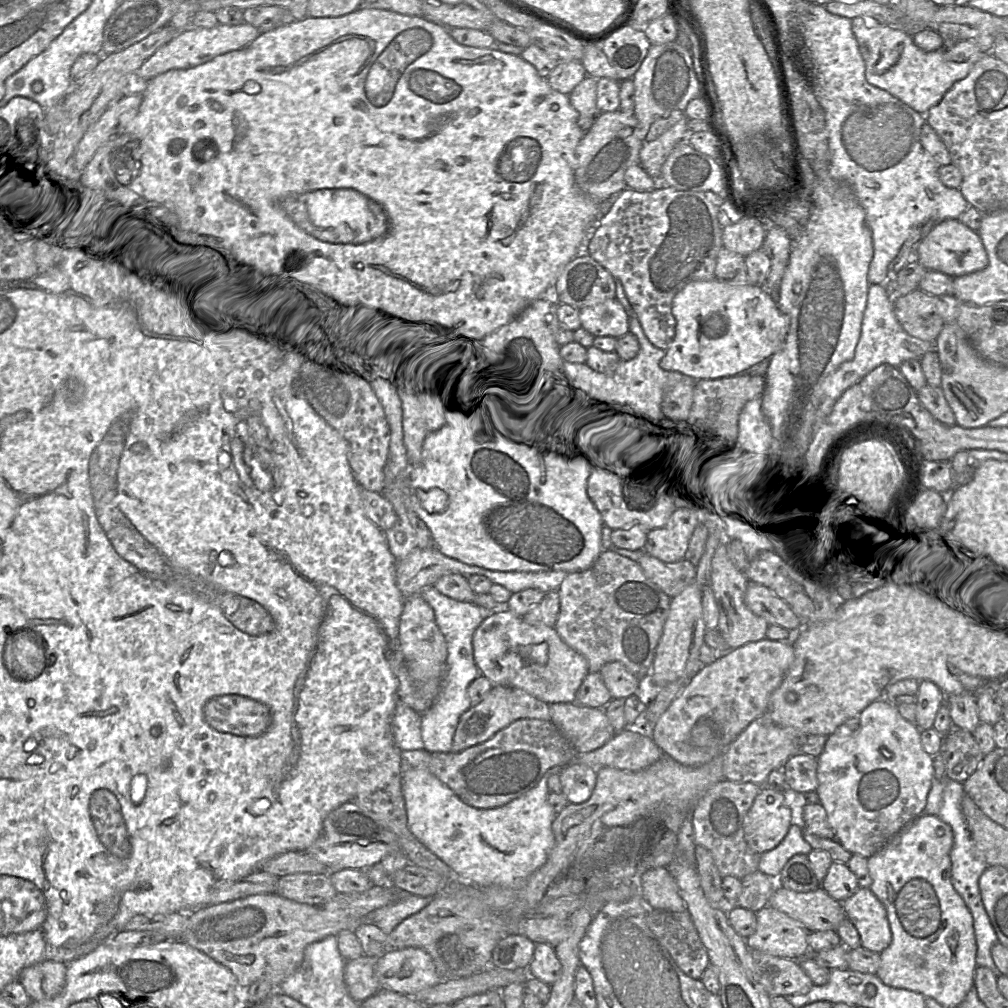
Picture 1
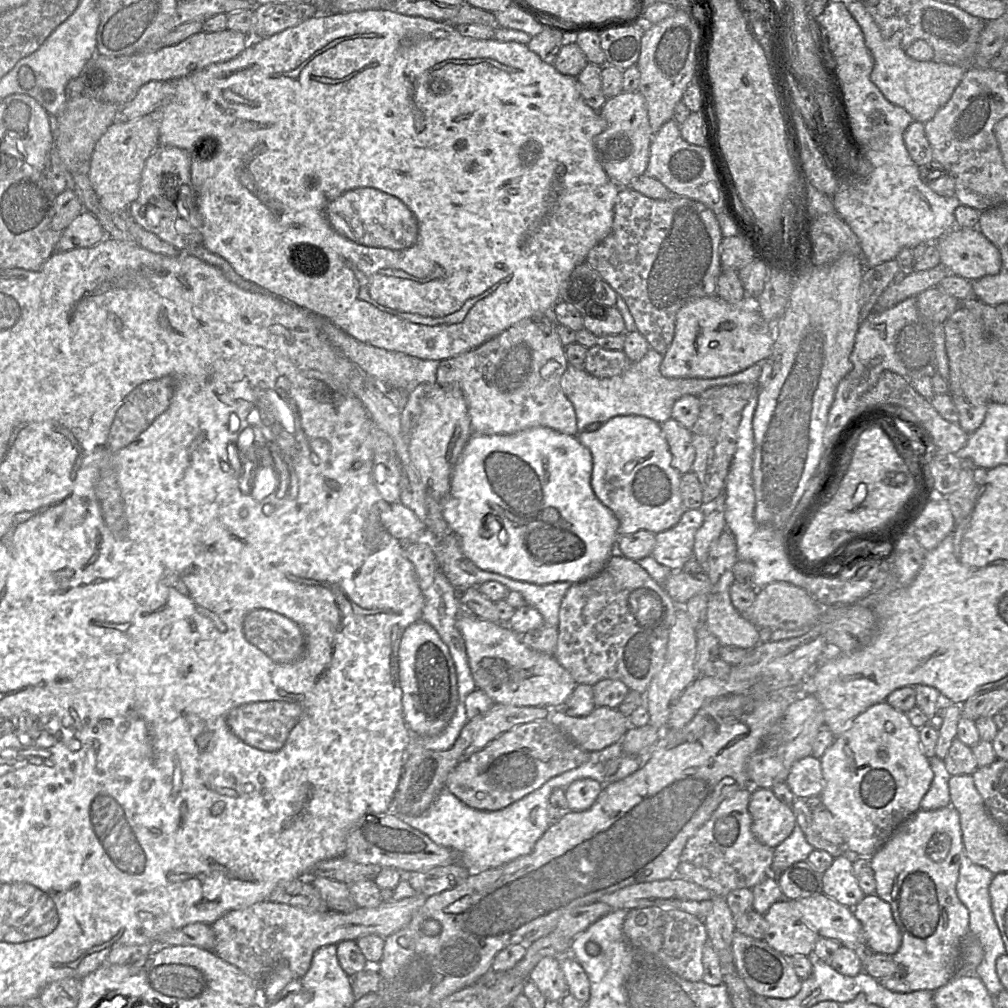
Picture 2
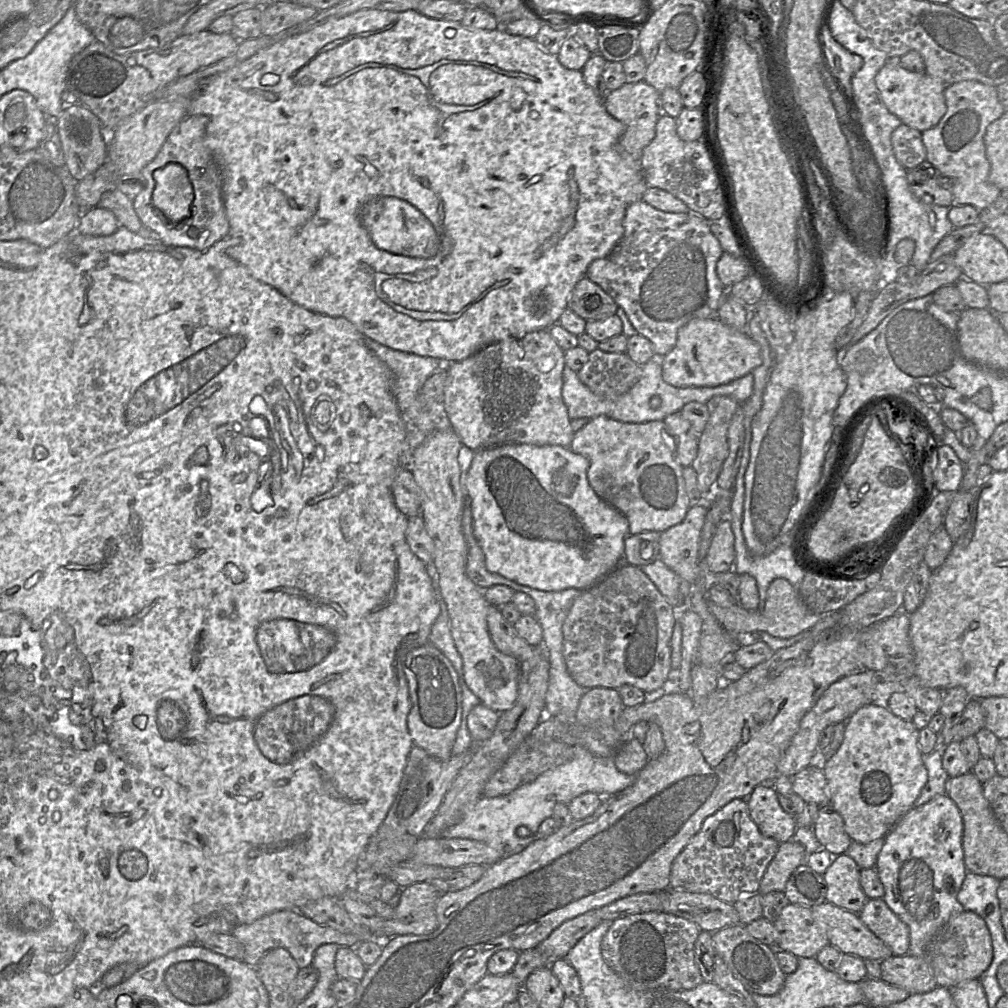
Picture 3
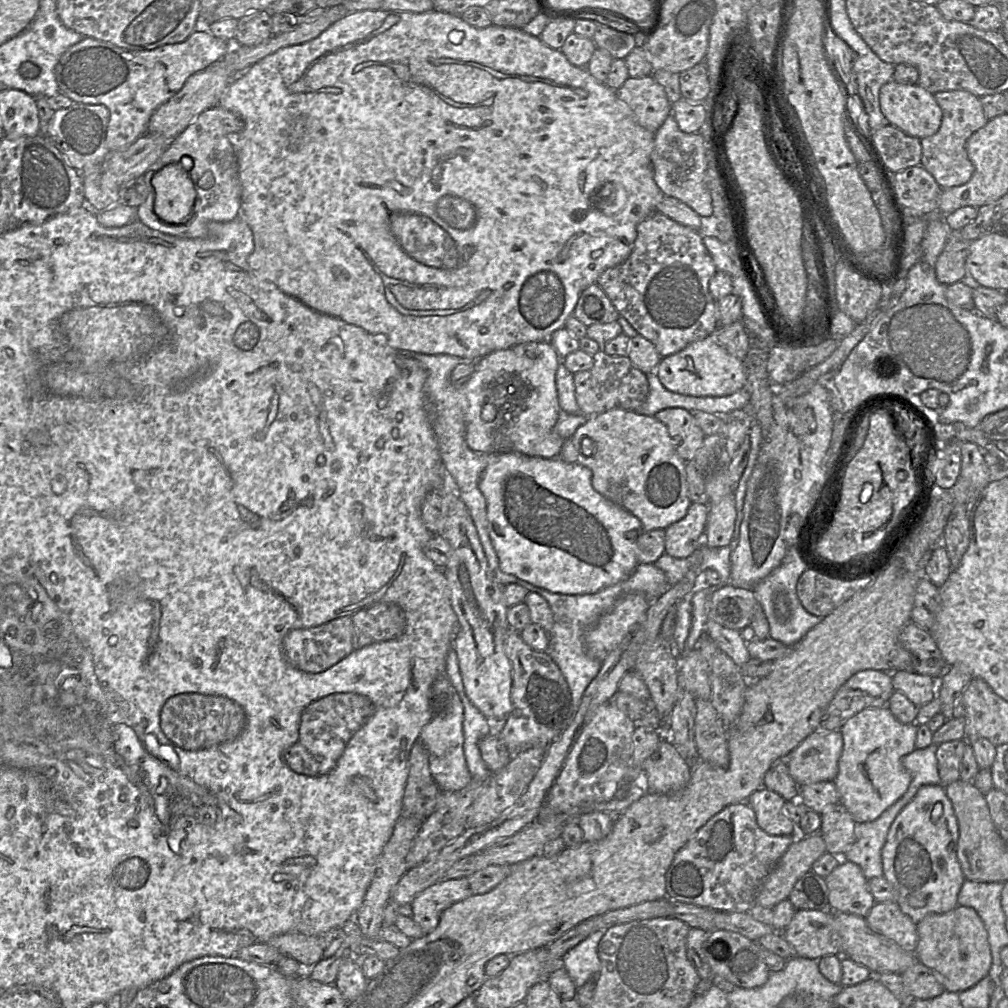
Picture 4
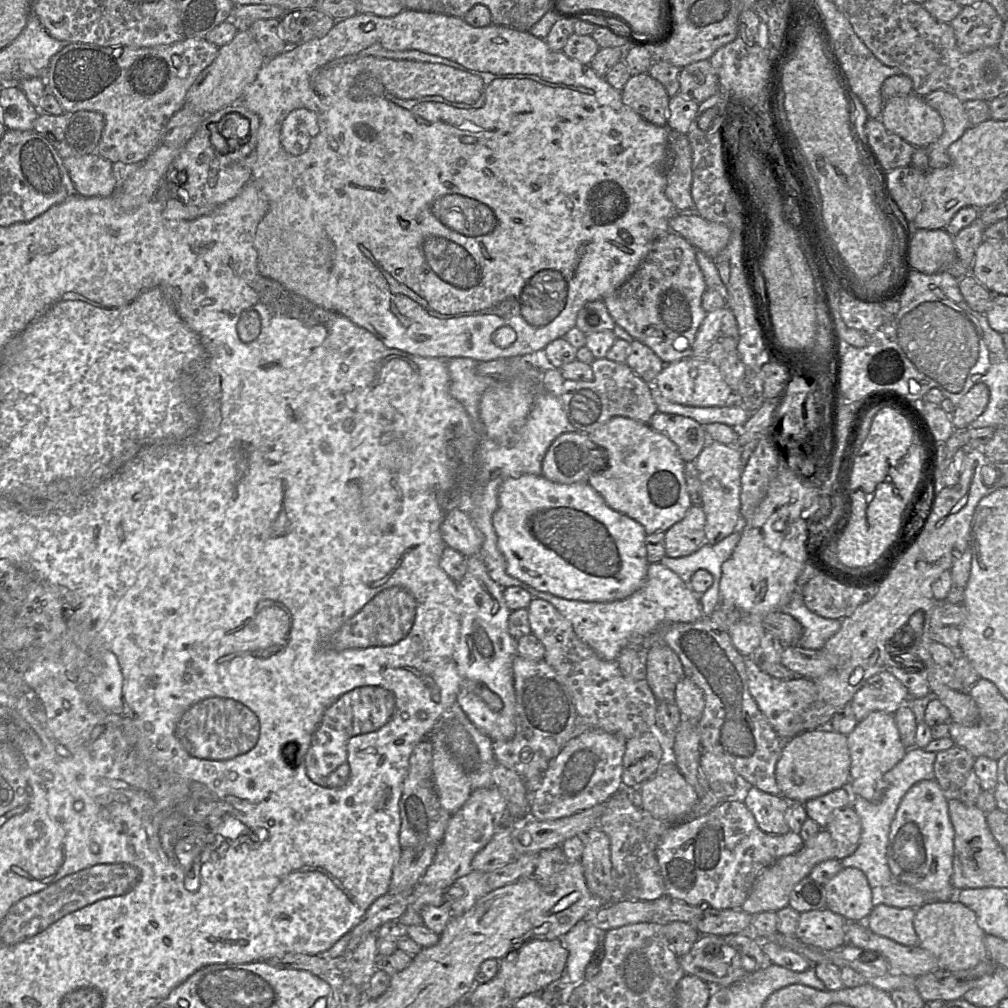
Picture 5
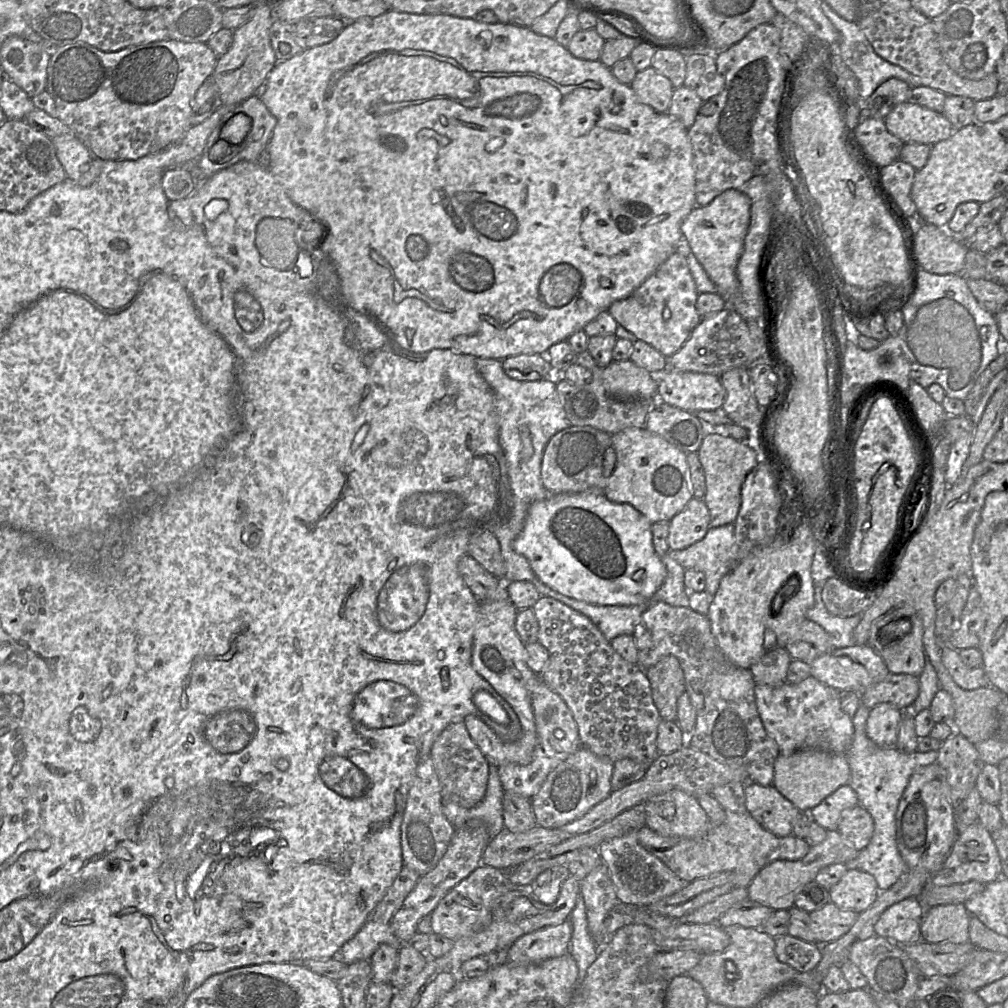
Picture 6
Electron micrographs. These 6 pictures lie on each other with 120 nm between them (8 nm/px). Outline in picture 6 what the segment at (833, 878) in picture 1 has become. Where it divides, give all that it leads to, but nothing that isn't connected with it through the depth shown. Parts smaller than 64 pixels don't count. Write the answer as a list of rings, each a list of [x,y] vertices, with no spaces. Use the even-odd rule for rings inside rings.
[[[848,869],[829,890],[830,901],[841,909],[864,912],[879,896],[877,881],[870,873]]]

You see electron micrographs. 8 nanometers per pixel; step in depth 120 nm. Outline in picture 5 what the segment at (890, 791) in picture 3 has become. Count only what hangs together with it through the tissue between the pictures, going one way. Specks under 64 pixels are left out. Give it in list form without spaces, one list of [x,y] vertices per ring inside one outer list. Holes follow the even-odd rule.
[[[879,710],[870,712],[857,722],[847,738],[851,757],[850,791],[853,796],[879,802],[885,791],[885,774],[905,756],[908,750],[901,741],[894,714]]]

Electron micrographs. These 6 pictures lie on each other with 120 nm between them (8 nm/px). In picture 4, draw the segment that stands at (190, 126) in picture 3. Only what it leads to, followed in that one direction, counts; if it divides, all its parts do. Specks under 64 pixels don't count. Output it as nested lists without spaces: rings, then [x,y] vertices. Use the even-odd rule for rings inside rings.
[[[221,106],[202,112],[182,133],[174,138],[168,149],[143,175],[148,187],[148,195],[138,208],[137,219],[154,230],[184,238],[204,238],[207,236],[209,222],[234,220],[240,213],[241,184],[235,150],[227,135],[240,133],[243,128],[244,121],[235,113]],[[179,162],[183,163],[195,185],[196,199],[193,215],[188,220],[180,223],[168,223],[160,219],[154,211],[155,191],[152,179],[159,169]]]

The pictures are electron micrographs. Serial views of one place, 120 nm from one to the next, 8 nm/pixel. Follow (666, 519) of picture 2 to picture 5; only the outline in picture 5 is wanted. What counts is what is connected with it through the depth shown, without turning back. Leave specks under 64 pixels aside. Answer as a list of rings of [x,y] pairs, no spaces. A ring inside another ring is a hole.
[[[614,417],[608,422],[603,424],[601,427],[588,434],[588,438],[597,446],[605,448],[607,452],[608,467],[599,468],[596,463],[596,470],[589,475],[588,483],[590,486],[605,500],[605,502],[615,511],[629,516],[630,518],[639,522],[645,529],[646,534],[649,535],[656,531],[664,531],[670,528],[673,524],[682,520],[686,515],[687,511],[692,505],[690,496],[686,489],[686,480],[684,476],[685,461],[679,454],[677,446],[663,433],[654,430],[649,423],[641,423],[639,421],[625,418],[625,417]]]

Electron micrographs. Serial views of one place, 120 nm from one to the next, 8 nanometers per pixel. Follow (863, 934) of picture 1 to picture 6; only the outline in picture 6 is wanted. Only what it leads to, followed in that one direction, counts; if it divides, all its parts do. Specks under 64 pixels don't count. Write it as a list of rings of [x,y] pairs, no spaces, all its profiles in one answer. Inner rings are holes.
[[[918,897],[896,902],[876,921],[875,934],[899,945],[917,943],[922,940],[920,922],[925,910]]]

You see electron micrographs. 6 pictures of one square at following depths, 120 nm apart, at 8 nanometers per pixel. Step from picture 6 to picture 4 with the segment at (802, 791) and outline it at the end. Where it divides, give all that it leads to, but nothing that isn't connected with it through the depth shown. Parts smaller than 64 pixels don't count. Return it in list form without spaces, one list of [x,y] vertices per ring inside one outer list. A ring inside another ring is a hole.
[[[840,730],[814,732],[806,737],[786,758],[789,773],[797,785],[833,781],[838,774],[843,749]]]

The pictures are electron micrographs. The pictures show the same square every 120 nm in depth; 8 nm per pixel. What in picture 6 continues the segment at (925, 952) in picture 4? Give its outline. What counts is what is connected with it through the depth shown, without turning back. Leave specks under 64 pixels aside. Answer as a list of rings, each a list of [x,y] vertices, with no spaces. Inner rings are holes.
[[[964,903],[927,908],[920,922],[922,940],[930,943],[969,942],[970,917]]]

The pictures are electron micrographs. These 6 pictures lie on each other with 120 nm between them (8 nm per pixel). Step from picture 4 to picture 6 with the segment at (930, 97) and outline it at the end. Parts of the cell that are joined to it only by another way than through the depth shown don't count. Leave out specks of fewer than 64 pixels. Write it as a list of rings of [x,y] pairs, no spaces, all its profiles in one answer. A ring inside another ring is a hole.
[[[908,101],[896,105],[884,118],[887,130],[905,143],[934,145],[955,131],[950,121],[936,112]]]

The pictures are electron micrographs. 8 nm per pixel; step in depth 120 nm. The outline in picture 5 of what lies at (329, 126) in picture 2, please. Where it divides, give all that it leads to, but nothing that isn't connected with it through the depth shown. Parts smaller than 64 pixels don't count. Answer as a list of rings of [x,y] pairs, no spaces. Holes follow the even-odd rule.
[[[404,9],[391,17],[358,13],[343,20],[336,20],[333,28],[325,36],[290,46],[281,54],[266,59],[256,79],[247,87],[239,102],[257,114],[260,119],[252,181],[259,187],[269,206],[256,230],[255,239],[259,240],[257,248],[260,255],[260,269],[265,275],[281,281],[287,289],[298,292],[315,305],[336,310],[349,317],[356,325],[365,328],[383,341],[387,347],[409,354],[437,358],[466,357],[477,362],[542,355],[544,348],[550,342],[564,337],[572,327],[576,326],[578,312],[587,302],[603,300],[633,275],[646,258],[653,243],[670,231],[670,221],[676,214],[673,203],[666,195],[667,138],[669,135],[667,125],[657,126],[645,120],[625,105],[621,92],[613,88],[604,77],[597,75],[589,65],[581,64],[568,57],[563,51],[551,50],[544,39],[533,36],[529,31],[520,31],[493,23],[485,27],[472,27],[463,17],[411,9]]]

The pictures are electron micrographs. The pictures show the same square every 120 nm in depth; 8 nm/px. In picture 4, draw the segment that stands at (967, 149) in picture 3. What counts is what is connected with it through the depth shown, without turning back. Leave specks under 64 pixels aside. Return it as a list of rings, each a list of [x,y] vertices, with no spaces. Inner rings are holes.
[[[964,90],[942,91],[934,94],[942,110],[939,130],[921,139],[921,165],[930,172],[942,189],[966,184],[974,173],[974,165],[968,157],[965,145],[969,137],[989,121],[983,111],[980,98]]]

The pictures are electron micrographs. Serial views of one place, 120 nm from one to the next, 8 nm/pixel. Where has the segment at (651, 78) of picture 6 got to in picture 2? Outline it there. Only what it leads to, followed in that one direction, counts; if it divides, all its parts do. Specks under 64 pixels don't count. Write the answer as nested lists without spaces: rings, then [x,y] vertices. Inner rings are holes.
[[[621,92],[602,106],[599,114],[607,122],[606,129],[594,138],[597,158],[608,177],[619,186],[627,187],[635,178],[645,174],[653,133],[649,124],[643,95]]]

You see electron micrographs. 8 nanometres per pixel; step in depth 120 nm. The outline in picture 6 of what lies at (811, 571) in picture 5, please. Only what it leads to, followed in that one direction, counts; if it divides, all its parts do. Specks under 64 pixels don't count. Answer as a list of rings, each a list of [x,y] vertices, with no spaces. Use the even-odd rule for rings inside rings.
[[[814,580],[815,602],[806,613],[806,619],[818,623],[830,635],[832,647],[845,648],[855,645],[854,630],[860,623],[862,614],[852,617],[840,617],[831,614],[822,599],[822,589],[825,581]]]

